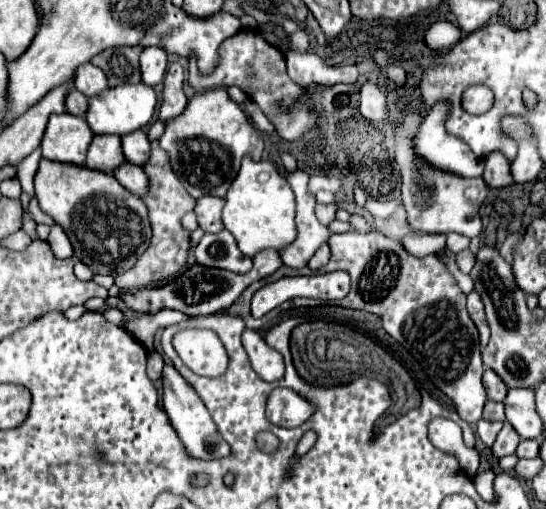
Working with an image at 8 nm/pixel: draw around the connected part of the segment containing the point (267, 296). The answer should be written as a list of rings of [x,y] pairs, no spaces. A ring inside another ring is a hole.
[[[325,272],[311,276],[287,276],[277,282],[265,284],[255,292],[251,300],[251,313],[260,318],[279,306],[285,300],[295,297],[318,298],[324,301],[336,301],[349,292],[349,274],[347,272]]]

